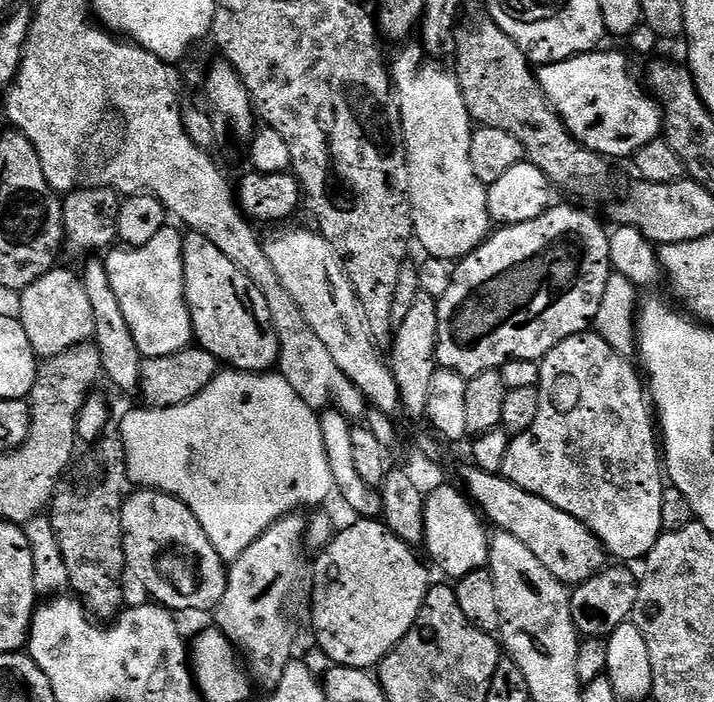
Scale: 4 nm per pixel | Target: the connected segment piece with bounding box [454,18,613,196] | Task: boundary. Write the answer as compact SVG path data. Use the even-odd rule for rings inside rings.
M491 18L466 20L463 21L463 24L465 23L464 29L462 29L462 24L456 37L454 75L456 81L460 83L460 89L466 98L466 106L473 121L485 128L497 128L498 130L506 130L506 134L514 134L514 138L518 138L518 142L522 142L527 159L538 170L544 171L559 191L561 188L562 191L569 192L572 196L606 195L608 187L612 184L611 166L613 167L613 165L605 157L599 156L597 152L592 152L583 144L579 144L568 133L564 119L549 104L547 96L540 88L534 65L518 46L518 42L514 42L514 38L506 35Z

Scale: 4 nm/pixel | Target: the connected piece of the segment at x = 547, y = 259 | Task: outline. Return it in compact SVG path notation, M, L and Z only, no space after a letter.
M564 204L553 206L541 217L534 218L533 221L522 222L521 224L509 224L500 226L489 235L483 244L479 244L469 256L455 265L456 273L452 276L452 281L448 284L448 289L438 296L438 346L436 347L436 362L439 367L449 368L465 378L471 378L483 372L494 372L503 368L508 360L534 360L541 361L544 355L558 342L570 338L579 332L587 332L593 327L598 310L602 306L602 298L606 294L606 286L614 274L612 266L612 242L609 229L604 229L600 225L600 220L596 216L591 216L584 208L571 208Z

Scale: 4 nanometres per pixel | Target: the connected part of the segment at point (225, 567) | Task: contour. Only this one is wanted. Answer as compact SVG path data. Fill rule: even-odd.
M145 487L134 492L125 499L122 510L127 567L136 571L141 586L152 595L149 597L173 613L215 610L226 594L229 565L206 538L198 518L170 494Z

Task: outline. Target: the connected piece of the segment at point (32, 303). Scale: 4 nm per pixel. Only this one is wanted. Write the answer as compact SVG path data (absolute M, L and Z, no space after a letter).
M57 266L51 268L38 282L19 293L20 325L26 330L26 338L30 338L30 346L37 357L57 356L79 344L87 344L96 335L94 309L90 306L90 298L86 295L86 286L79 275L76 276L68 268Z

